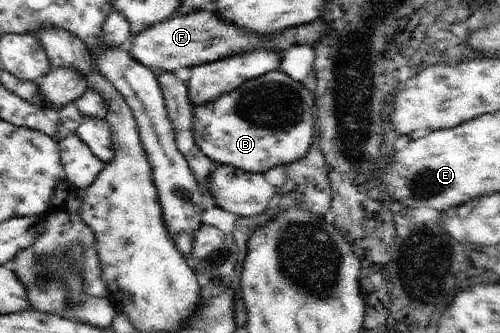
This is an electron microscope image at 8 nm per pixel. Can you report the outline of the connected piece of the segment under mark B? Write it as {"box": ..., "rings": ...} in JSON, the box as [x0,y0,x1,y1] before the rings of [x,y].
{"box":[193,71,316,174],"rings":[[[271,71],[244,82],[233,92],[225,93],[207,104],[193,106],[193,136],[198,149],[216,164],[229,165],[255,174],[266,173],[274,166],[293,164],[301,160],[312,145],[316,124],[315,94],[284,72]]]}

